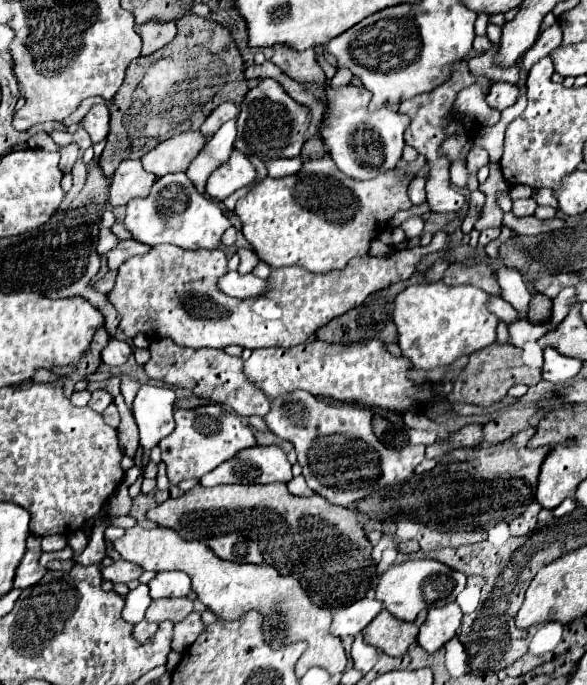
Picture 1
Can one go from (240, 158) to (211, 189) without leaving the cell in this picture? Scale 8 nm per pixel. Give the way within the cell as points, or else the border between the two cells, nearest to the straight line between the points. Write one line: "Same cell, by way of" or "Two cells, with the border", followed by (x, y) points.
Same cell, by way of (224, 182)

